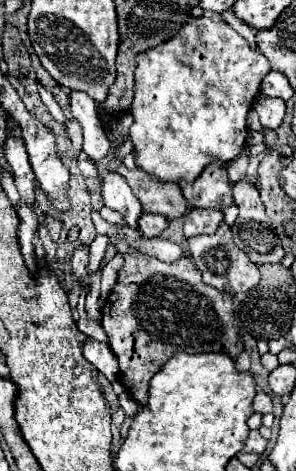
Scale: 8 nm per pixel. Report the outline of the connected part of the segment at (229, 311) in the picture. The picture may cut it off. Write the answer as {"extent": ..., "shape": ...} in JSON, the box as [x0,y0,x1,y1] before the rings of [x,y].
{"extent":[101,254,243,406],"shape":[[[123,254],[123,260],[123,268],[117,272],[117,284],[101,310],[101,326],[119,360],[119,380],[139,406],[147,404],[149,380],[177,350],[225,352],[231,358],[243,352],[231,294],[207,286],[191,258],[161,262],[151,256]]]}

